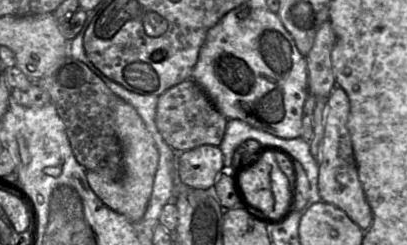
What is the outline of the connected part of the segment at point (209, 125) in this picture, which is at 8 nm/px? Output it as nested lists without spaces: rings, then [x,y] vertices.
[[[192,78],[169,88],[158,97],[156,125],[166,144],[176,153],[201,145],[219,146],[225,134],[227,121],[206,91]]]

